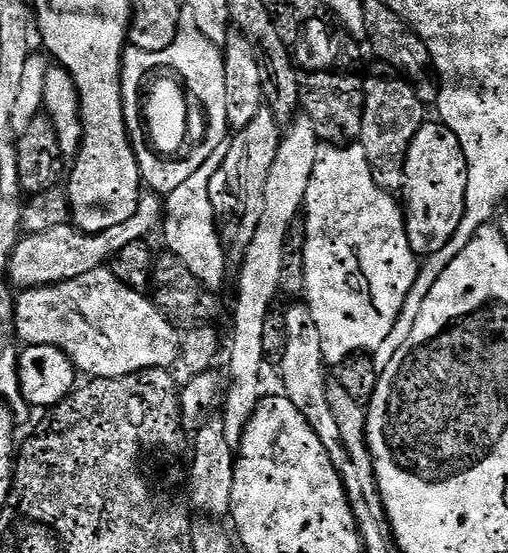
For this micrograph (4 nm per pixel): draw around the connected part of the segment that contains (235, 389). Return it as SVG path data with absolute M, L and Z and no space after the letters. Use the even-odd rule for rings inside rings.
M306 114L297 116L285 128L280 149L276 153L276 161L272 161L272 170L268 173L268 185L264 185L264 213L260 216L260 225L256 225L256 237L252 237L252 245L248 245L246 256L242 258L238 271L238 296L234 299L234 340L230 343L230 377L234 384L229 384L224 397L224 408L220 418L224 421L224 435L228 437L228 445L238 448L242 444L244 429L252 421L258 408L258 400L263 398L262 367L266 363L264 353L264 321L272 313L270 307L274 298L280 295L280 269L284 265L284 245L288 237L288 229L292 229L292 221L300 218L304 211L308 181L312 181L312 168L316 166L316 153L320 146L318 135L314 131L312 121Z

